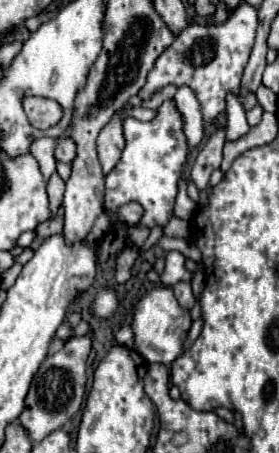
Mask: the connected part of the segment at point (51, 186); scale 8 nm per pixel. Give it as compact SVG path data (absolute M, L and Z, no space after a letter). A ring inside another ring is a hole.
M52 173L52 177L48 179L48 199L50 199L50 209L52 209L52 217L56 217L58 205L62 204L64 197L64 181L58 177L58 173Z

